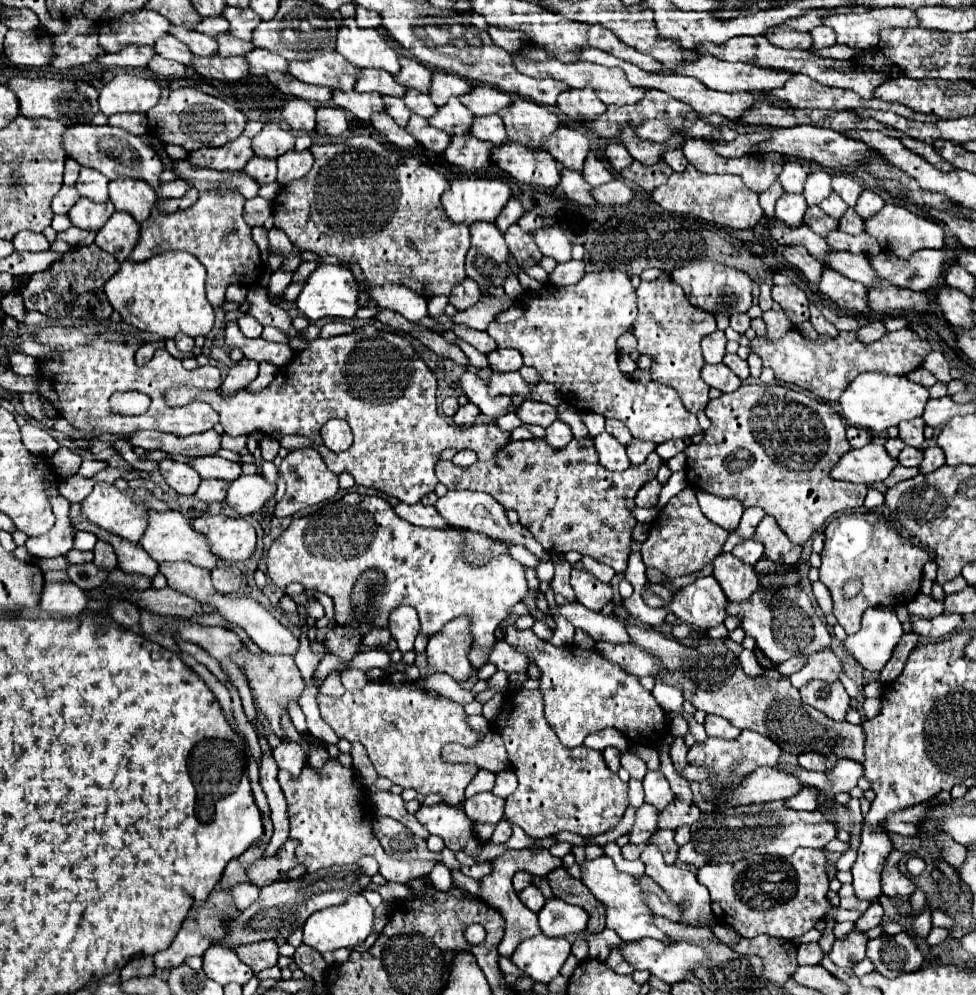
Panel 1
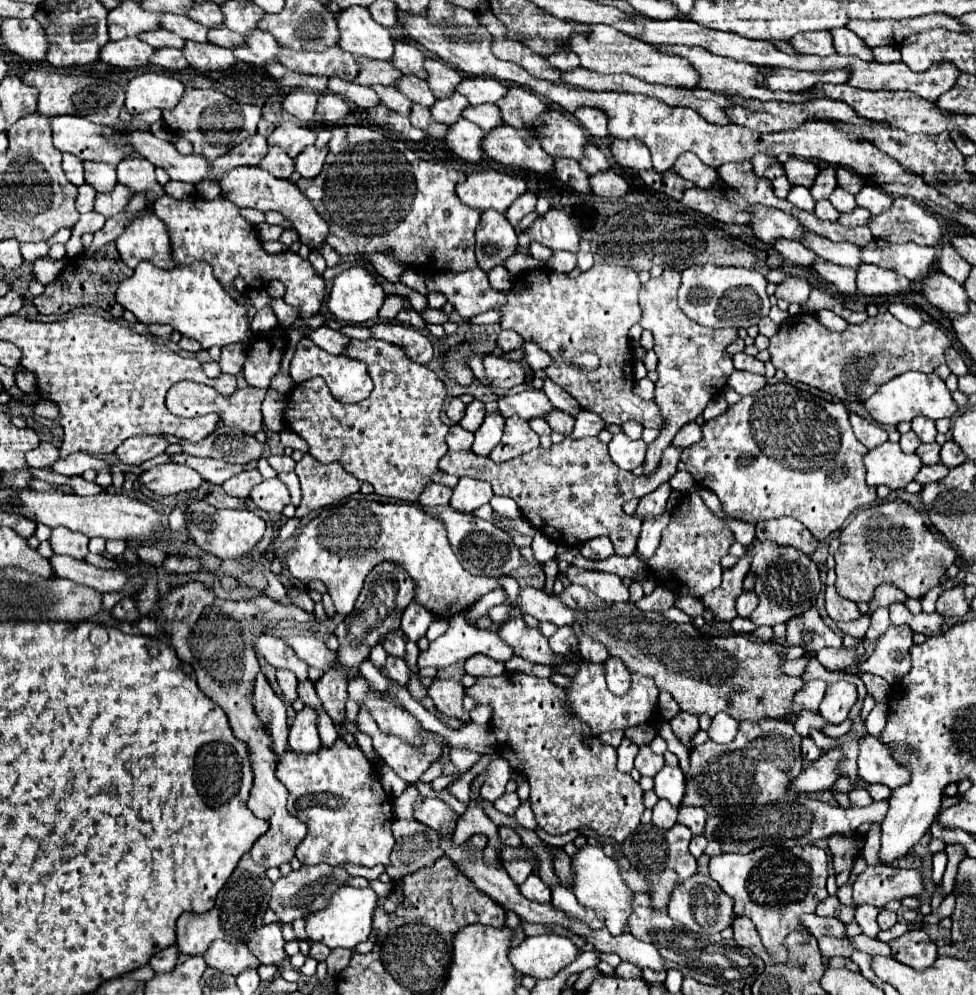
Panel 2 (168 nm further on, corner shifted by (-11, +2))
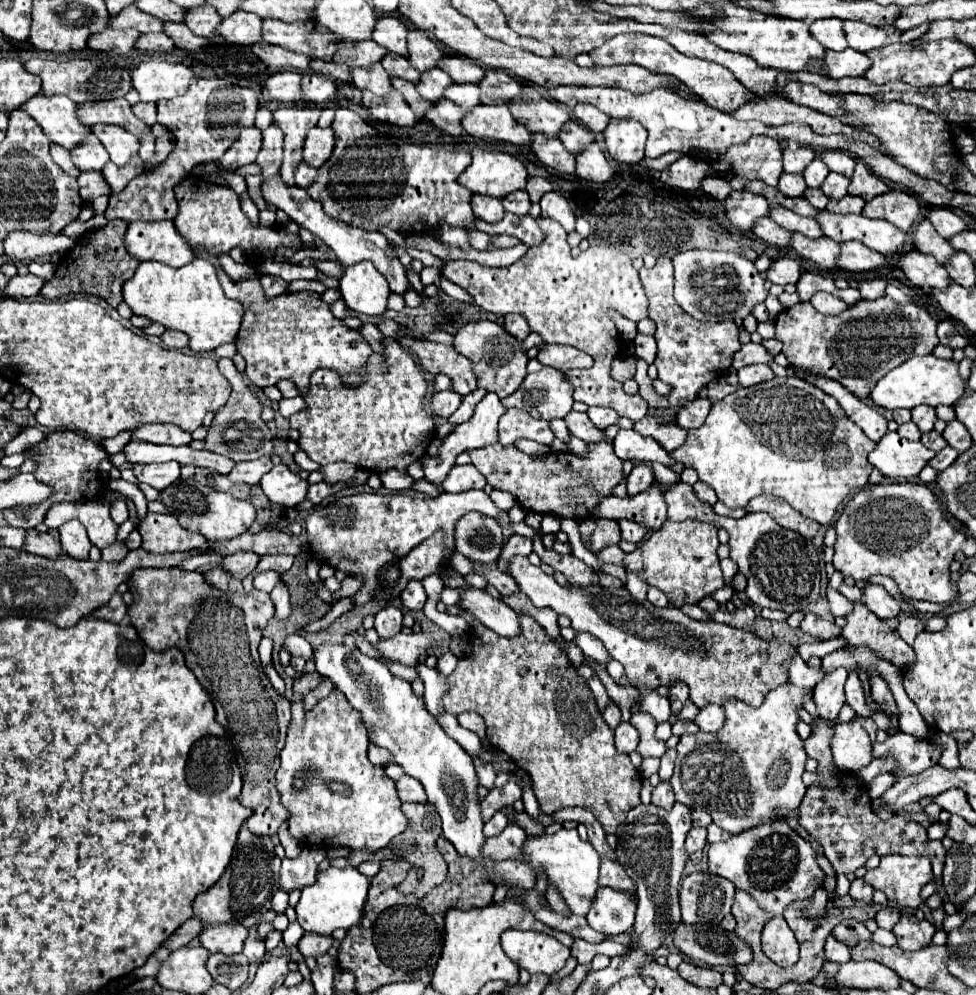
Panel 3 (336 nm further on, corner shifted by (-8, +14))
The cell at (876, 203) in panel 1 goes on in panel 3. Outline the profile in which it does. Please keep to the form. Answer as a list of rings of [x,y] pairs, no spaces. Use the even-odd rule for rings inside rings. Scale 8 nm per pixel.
[[[857,160],[855,172],[853,172],[853,178],[851,178],[851,184],[849,184],[849,194],[861,196],[861,198],[865,198],[865,202],[869,202],[875,196],[885,194],[889,190],[891,188],[889,188],[887,182],[877,178],[861,160]]]

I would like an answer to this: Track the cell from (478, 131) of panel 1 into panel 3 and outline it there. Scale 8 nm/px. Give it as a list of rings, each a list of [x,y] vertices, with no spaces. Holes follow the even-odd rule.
[[[453,84],[449,86],[449,90],[445,90],[445,98],[449,98],[451,102],[455,102],[457,106],[461,106],[465,112],[473,110],[479,104],[479,88],[477,86],[461,86],[461,84]]]

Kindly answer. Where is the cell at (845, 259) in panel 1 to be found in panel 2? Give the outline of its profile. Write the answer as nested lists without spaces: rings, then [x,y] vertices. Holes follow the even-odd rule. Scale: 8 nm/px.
[[[806,232],[802,238],[802,244],[808,246],[816,256],[834,262],[838,266],[848,266],[848,268],[860,268],[860,246],[852,242],[830,242],[828,238],[816,236],[812,232]]]

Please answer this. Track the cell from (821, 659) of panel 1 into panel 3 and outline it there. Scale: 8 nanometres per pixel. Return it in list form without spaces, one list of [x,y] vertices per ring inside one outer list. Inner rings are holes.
[[[783,684],[777,690],[769,692],[759,708],[753,708],[741,700],[723,702],[725,724],[721,730],[711,734],[697,732],[681,736],[677,744],[675,772],[671,776],[675,800],[693,810],[707,810],[713,822],[729,834],[739,834],[759,824],[787,818],[793,810],[797,810],[807,790],[801,780],[807,754],[803,750],[803,740],[795,732],[795,726],[799,722],[797,708],[803,706],[803,692],[805,688]]]

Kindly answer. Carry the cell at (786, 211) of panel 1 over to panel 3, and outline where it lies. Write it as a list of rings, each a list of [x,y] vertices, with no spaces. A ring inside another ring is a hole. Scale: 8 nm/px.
[[[781,174],[779,186],[777,186],[777,190],[783,192],[785,196],[789,196],[789,198],[803,196],[805,188],[807,188],[807,186],[805,186],[805,182],[803,182],[803,174]]]

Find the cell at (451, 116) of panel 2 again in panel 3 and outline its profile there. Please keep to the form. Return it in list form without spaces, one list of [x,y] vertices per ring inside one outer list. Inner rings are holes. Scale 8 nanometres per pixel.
[[[433,68],[433,70],[427,70],[425,74],[421,74],[421,80],[417,82],[417,90],[421,94],[421,98],[429,100],[429,102],[435,102],[443,96],[445,88],[449,88],[453,84],[453,80],[449,78],[449,74],[441,72],[441,68]]]

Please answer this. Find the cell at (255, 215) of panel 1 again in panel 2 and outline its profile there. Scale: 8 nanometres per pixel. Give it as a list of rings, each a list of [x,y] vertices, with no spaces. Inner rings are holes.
[[[242,208],[240,210],[240,214],[244,214],[244,218],[250,222],[250,224],[254,224],[254,226],[258,226],[258,224],[262,224],[264,220],[266,220],[266,214],[262,212],[262,210],[252,210],[252,208]]]

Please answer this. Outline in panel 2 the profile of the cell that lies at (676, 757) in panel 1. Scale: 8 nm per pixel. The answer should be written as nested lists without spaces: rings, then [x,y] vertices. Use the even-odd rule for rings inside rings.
[[[678,712],[678,716],[674,716],[670,720],[670,726],[672,726],[674,734],[678,736],[678,740],[690,750],[692,748],[692,738],[700,730],[698,728],[698,718],[694,714],[688,714],[688,712]]]

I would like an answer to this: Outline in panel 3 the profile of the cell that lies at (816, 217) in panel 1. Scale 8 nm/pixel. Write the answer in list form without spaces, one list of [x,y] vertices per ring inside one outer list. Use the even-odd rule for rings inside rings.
[[[807,188],[803,196],[805,196],[805,198],[811,202],[811,206],[815,206],[817,210],[825,210],[825,206],[827,206],[827,202],[829,202],[829,198],[827,198],[819,188],[817,188],[817,190]]]

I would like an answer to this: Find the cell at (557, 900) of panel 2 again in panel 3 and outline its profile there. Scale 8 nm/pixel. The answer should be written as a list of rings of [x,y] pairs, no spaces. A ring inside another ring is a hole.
[[[601,888],[599,896],[591,904],[587,922],[603,934],[621,934],[629,932],[635,920],[635,894],[625,894],[625,890]]]

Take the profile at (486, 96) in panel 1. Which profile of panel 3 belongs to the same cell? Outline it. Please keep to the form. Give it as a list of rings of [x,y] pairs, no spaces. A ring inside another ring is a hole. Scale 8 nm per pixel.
[[[445,56],[443,62],[437,66],[445,70],[457,84],[467,84],[467,82],[477,84],[485,74],[485,70],[479,64],[475,64],[473,60],[465,60],[463,56]]]

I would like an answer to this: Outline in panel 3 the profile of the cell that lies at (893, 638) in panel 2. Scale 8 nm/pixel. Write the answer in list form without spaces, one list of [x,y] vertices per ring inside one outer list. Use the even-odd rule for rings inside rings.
[[[907,616],[901,620],[899,628],[897,628],[897,634],[907,642],[907,644],[913,644],[915,636],[921,634],[925,630],[925,620],[923,618],[917,618],[917,616]]]

